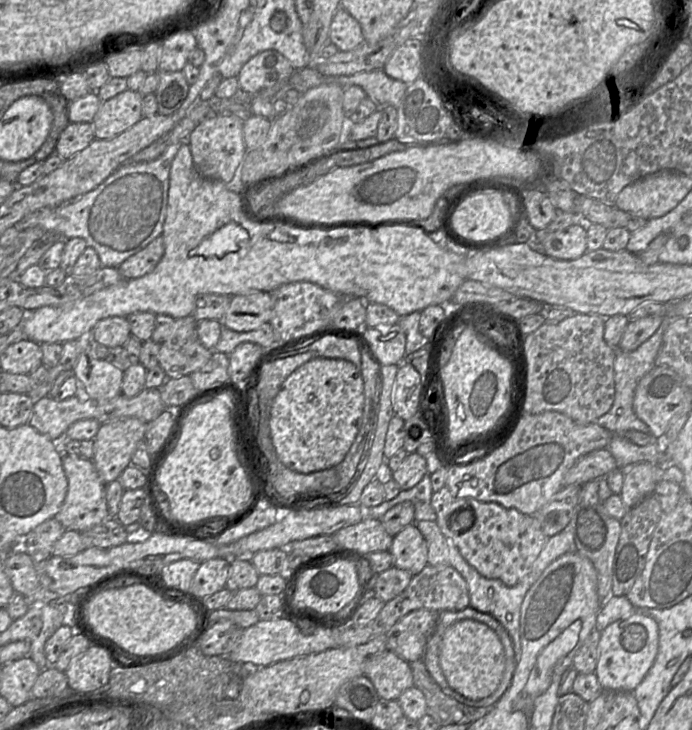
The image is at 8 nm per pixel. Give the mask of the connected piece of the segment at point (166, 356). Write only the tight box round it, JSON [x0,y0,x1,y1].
[152,315,214,378]

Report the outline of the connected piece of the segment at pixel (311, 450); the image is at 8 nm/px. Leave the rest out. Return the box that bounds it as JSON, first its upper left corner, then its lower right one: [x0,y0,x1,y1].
[270,357,364,474]

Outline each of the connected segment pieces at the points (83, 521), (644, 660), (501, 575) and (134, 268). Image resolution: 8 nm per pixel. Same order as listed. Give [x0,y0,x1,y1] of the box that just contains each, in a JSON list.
[[55,453,109,532],[595,612,659,692],[431,486,549,587],[118,236,165,279]]

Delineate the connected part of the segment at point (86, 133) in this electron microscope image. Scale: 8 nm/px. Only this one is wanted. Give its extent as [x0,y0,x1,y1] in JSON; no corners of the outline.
[55,122,95,160]

